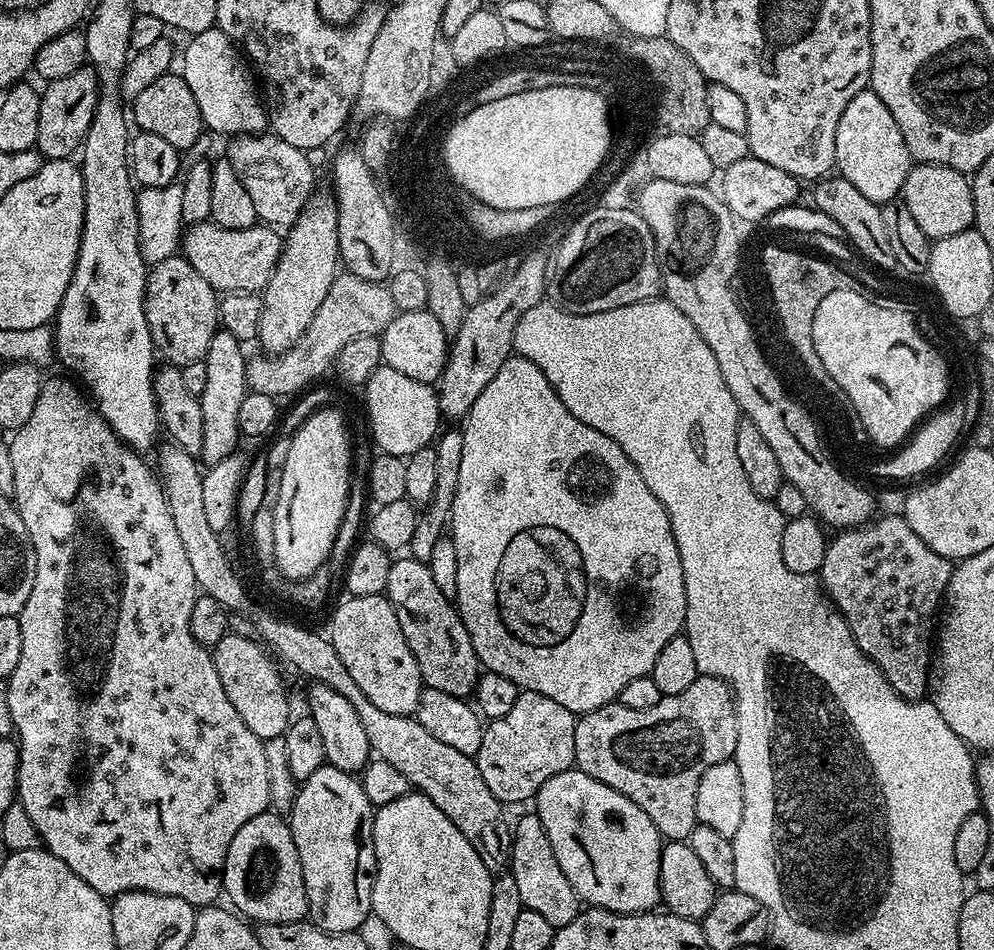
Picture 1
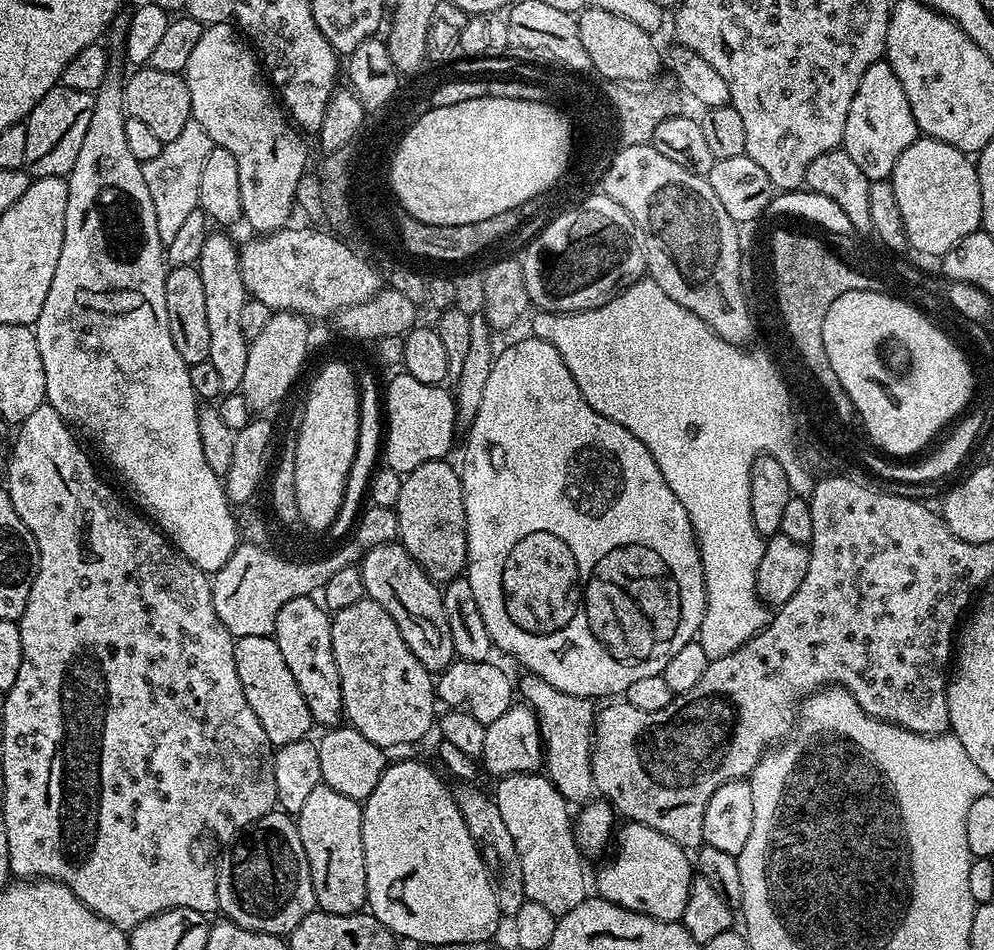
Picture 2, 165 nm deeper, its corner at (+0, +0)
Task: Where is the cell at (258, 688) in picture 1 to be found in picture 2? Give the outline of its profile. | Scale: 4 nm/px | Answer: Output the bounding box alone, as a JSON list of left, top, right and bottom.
[234,636,314,748]

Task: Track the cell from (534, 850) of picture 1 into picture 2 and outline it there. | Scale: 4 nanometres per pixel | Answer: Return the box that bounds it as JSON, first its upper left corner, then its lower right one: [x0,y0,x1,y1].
[495,772,590,918]

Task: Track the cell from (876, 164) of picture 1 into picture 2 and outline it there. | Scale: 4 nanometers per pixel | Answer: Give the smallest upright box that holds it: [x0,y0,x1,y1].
[842,59,918,181]

